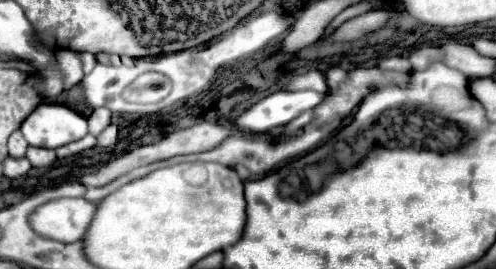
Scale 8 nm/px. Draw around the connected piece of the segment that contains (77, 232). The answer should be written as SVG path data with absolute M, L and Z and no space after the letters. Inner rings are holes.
M59 198L37 206L29 214L29 224L35 234L57 242L77 242L83 238L95 204L85 198Z

